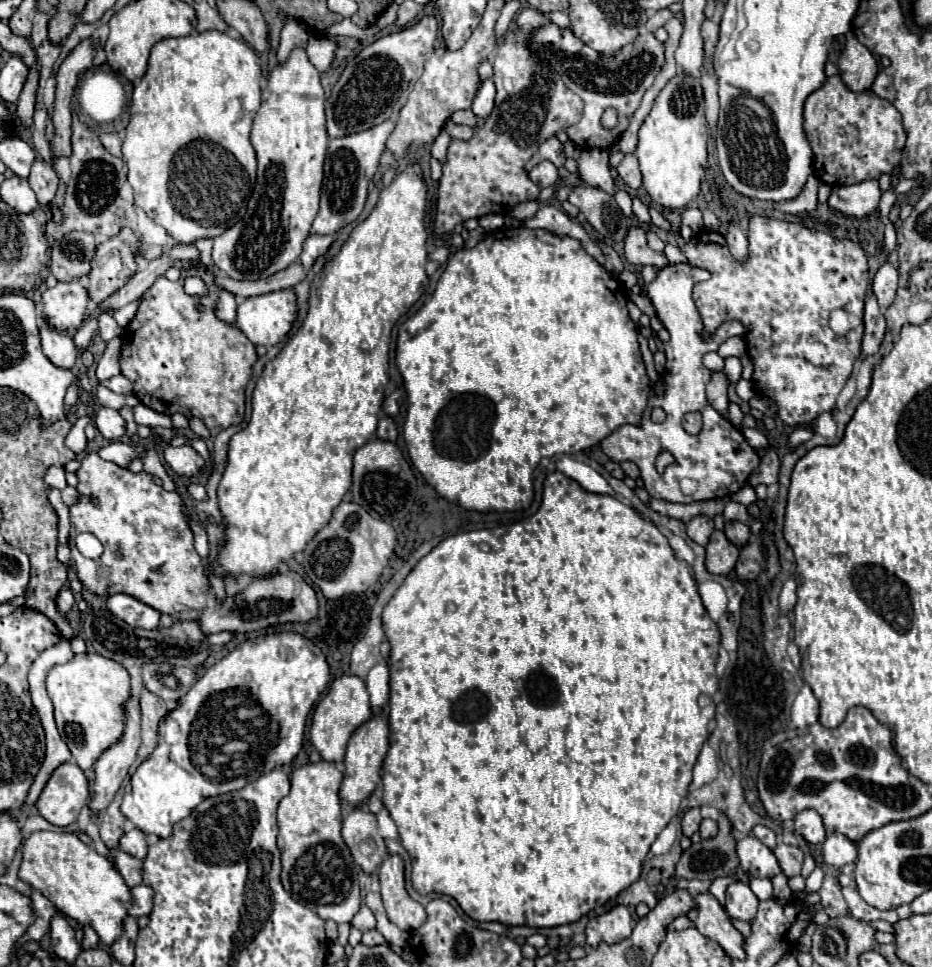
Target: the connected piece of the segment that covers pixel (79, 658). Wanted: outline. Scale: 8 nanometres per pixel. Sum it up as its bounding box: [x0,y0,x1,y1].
[48,653,130,771]

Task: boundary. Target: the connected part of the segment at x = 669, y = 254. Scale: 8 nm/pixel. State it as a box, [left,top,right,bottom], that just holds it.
[664,244,687,264]

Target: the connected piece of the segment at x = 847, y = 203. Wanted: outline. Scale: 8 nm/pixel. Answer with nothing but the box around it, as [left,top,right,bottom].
[828,179,882,217]

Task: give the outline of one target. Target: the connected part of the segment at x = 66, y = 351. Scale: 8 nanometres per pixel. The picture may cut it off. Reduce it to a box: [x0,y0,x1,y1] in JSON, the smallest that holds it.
[40,327,78,369]

